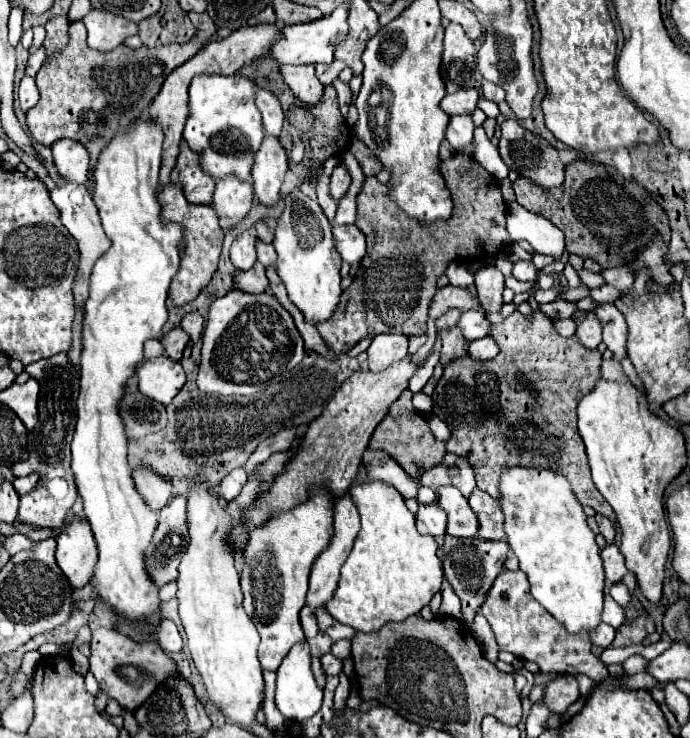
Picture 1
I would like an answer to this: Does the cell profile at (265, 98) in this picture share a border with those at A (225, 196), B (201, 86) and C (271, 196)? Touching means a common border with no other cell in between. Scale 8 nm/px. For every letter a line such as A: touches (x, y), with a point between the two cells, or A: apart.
A: apart
B: touches (259, 111)
C: touches (271, 135)

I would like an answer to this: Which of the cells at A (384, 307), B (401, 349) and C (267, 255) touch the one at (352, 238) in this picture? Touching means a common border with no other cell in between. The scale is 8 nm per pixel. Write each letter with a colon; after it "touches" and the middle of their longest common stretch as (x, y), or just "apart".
A: touches (365, 241)
B: apart
C: apart

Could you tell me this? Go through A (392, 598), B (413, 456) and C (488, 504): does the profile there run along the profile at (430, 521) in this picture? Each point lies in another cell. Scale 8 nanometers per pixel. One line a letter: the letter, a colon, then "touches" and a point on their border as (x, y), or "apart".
A: touches (422, 533)
B: apart
C: apart

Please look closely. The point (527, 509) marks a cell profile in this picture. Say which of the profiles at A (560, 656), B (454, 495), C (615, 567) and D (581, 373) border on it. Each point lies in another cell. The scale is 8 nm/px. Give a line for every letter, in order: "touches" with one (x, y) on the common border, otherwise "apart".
A: touches (547, 609)
B: apart
C: touches (603, 569)
D: touches (545, 467)

